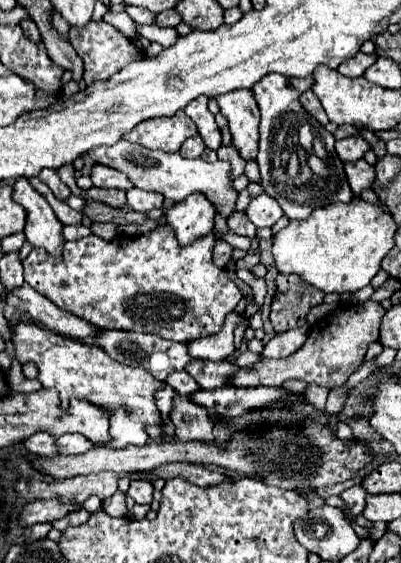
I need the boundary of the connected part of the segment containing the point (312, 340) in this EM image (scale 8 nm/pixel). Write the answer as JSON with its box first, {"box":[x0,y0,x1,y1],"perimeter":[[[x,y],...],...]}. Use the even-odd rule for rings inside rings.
{"box":[231,302,385,388],"perimeter":[[[361,302],[361,304],[341,304],[337,310],[329,312],[309,330],[309,338],[301,350],[291,354],[291,358],[271,360],[263,358],[261,362],[241,368],[231,386],[237,388],[257,388],[257,386],[281,386],[285,380],[305,380],[307,384],[319,384],[325,388],[335,388],[347,382],[347,378],[361,366],[367,346],[379,340],[379,326],[385,310],[379,302]]]}

